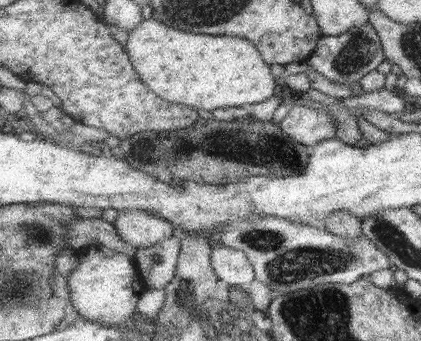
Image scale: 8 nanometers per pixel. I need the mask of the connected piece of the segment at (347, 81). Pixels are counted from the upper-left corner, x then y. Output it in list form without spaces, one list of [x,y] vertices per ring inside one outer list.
[[[367,23],[361,28],[352,28],[341,36],[322,36],[318,48],[308,58],[307,64],[329,81],[350,88],[355,82],[360,83],[367,74],[378,71],[379,65],[382,65],[386,59],[378,30]]]

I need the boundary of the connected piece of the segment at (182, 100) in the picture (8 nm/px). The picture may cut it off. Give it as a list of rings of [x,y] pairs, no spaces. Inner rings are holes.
[[[151,17],[130,30],[126,49],[131,62],[134,63],[135,71],[153,93],[171,103],[185,104],[193,110],[203,108],[211,112],[219,108],[242,108],[247,104],[259,104],[269,100],[277,88],[277,82],[271,74],[271,66],[265,64],[258,46],[239,36],[195,34],[188,30],[177,30]]]

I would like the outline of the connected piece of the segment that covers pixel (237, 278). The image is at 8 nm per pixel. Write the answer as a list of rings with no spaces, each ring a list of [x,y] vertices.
[[[217,247],[212,254],[215,272],[221,282],[229,286],[247,288],[256,279],[254,266],[242,250],[231,247]]]

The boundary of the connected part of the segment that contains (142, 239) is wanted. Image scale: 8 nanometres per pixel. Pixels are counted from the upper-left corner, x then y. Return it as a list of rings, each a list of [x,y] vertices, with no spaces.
[[[123,210],[119,213],[114,226],[125,242],[135,244],[134,250],[151,248],[175,234],[175,224],[149,215],[145,210]]]

